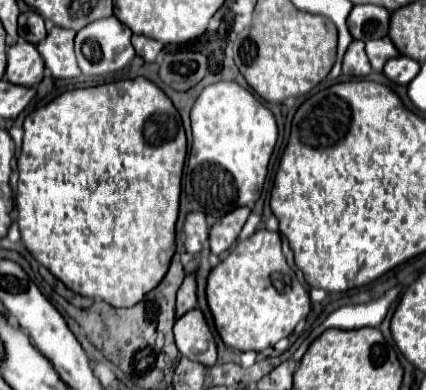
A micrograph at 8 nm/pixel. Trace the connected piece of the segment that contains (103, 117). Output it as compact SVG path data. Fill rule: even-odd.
M136 77L126 81L104 83L86 89L74 89L58 95L48 105L32 111L24 119L24 141L18 157L18 191L16 191L16 209L18 209L18 227L22 243L30 255L44 265L54 277L58 277L70 291L84 297L100 297L112 307L132 307L148 291L152 291L168 271L170 259L174 255L174 227L178 219L178 201L180 201L180 181L186 159L186 133L180 121L178 111L172 101L148 79Z

